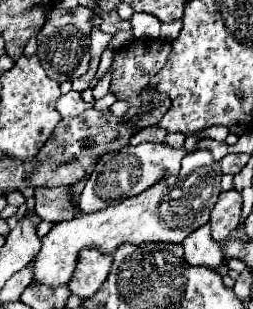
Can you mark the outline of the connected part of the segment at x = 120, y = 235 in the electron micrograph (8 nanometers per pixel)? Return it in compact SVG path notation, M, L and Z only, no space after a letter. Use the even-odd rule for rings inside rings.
M203 150L203 156L197 156L199 162L195 162L195 156L185 156L183 158L183 168L181 174L177 176L165 176L163 180L155 182L149 190L141 192L135 198L127 198L115 206L109 206L105 210L93 212L93 214L81 214L75 216L73 220L67 222L59 222L55 224L47 236L43 236L43 248L35 258L35 280L39 284L47 284L47 286L61 286L67 284L73 276L75 264L77 264L77 256L79 250L83 248L101 248L101 252L105 254L113 254L117 250L117 246L121 246L123 242L131 242L131 244L143 244L143 242L175 242L181 244L191 232L195 232L199 226L209 222L209 212L213 210L213 198L219 196L219 184L221 184L221 164L209 154L209 150Z

